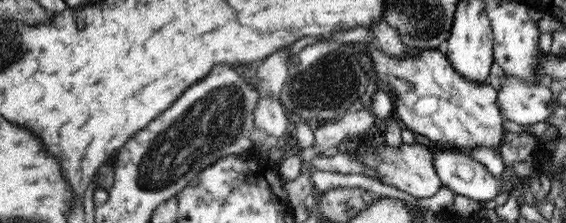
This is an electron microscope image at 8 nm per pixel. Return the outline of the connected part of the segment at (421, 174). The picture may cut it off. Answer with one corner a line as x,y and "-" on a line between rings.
402,143
402,146
398,148
390,147
390,145
386,144
379,147
360,144
358,148
356,147
356,150
350,150
348,155
365,164
365,166
369,166
384,184
396,186
396,188
404,190
404,192
414,196
414,198
434,196
443,186
432,164
433,154
430,151
430,147
425,147
420,143

